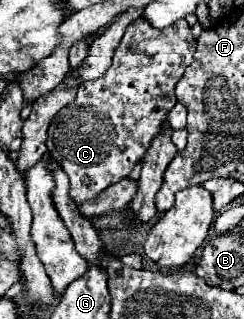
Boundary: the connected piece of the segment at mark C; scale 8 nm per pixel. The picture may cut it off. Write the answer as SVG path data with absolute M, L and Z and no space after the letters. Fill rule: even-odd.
M138 17L128 27L114 51L112 67L106 71L104 77L96 81L84 81L78 91L78 99L68 103L56 117L54 123L48 127L48 153L50 157L64 169L70 179L70 197L76 205L94 199L112 183L128 177L130 169L136 161L140 161L150 145L150 139L158 135L162 121L166 119L168 111L176 105L174 87L182 77L182 71L192 63L196 51L196 41L192 37L190 25L182 19L182 23L174 23L174 27L156 29L146 19Z

